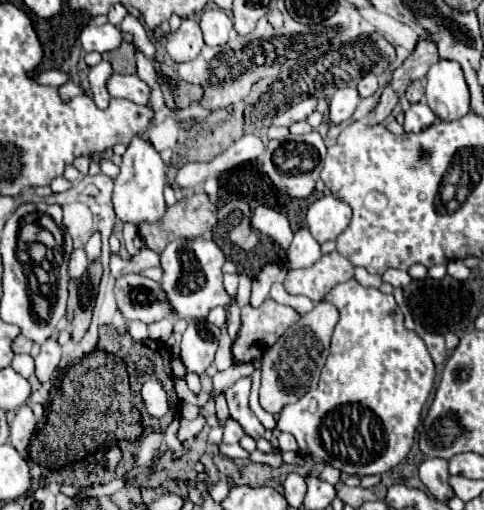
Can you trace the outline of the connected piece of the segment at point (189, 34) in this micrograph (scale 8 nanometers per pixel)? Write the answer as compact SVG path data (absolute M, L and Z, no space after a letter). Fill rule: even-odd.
M188 17L182 19L182 25L178 27L178 31L168 33L164 39L166 39L166 51L174 63L192 61L204 47L204 39L202 39L198 21L188 19Z

